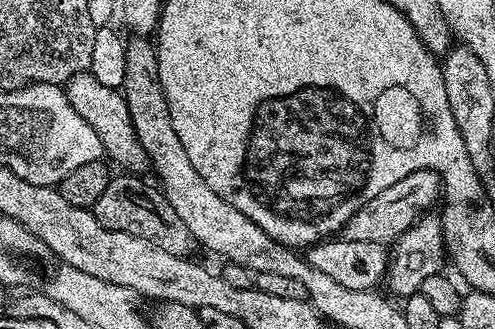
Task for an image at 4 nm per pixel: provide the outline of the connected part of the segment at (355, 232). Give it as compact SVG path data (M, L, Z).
M433 169L413 171L401 179L401 183L393 183L393 187L385 187L381 195L373 195L365 207L361 207L347 220L341 233L348 241L361 243L381 243L387 245L394 242L409 227L413 227L420 217L428 212L431 204L438 202L441 197L440 179Z

